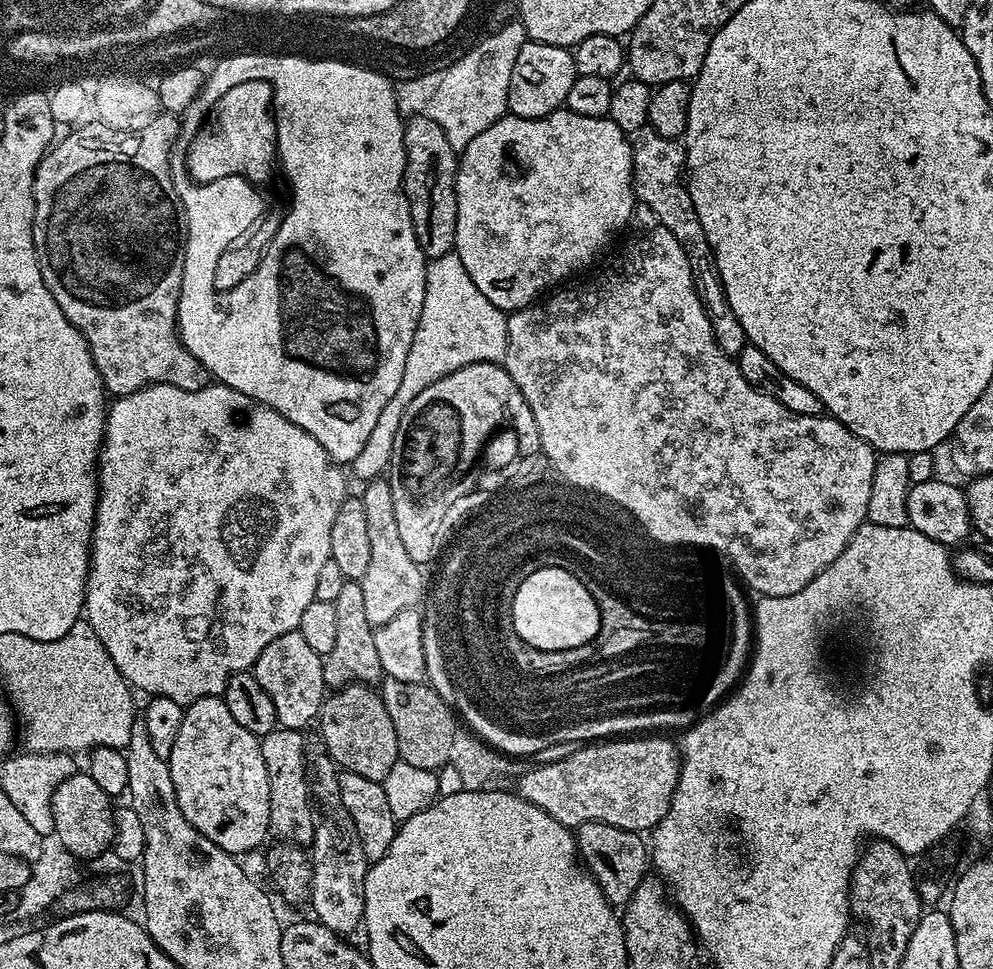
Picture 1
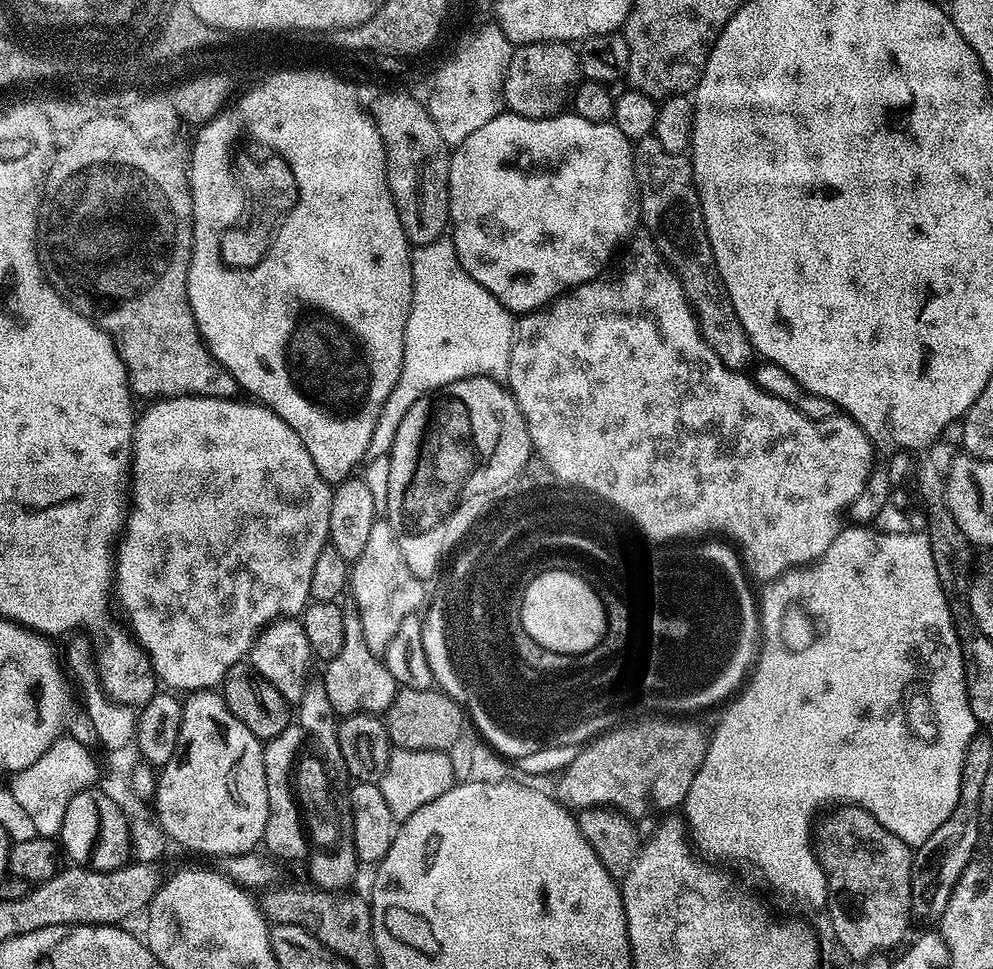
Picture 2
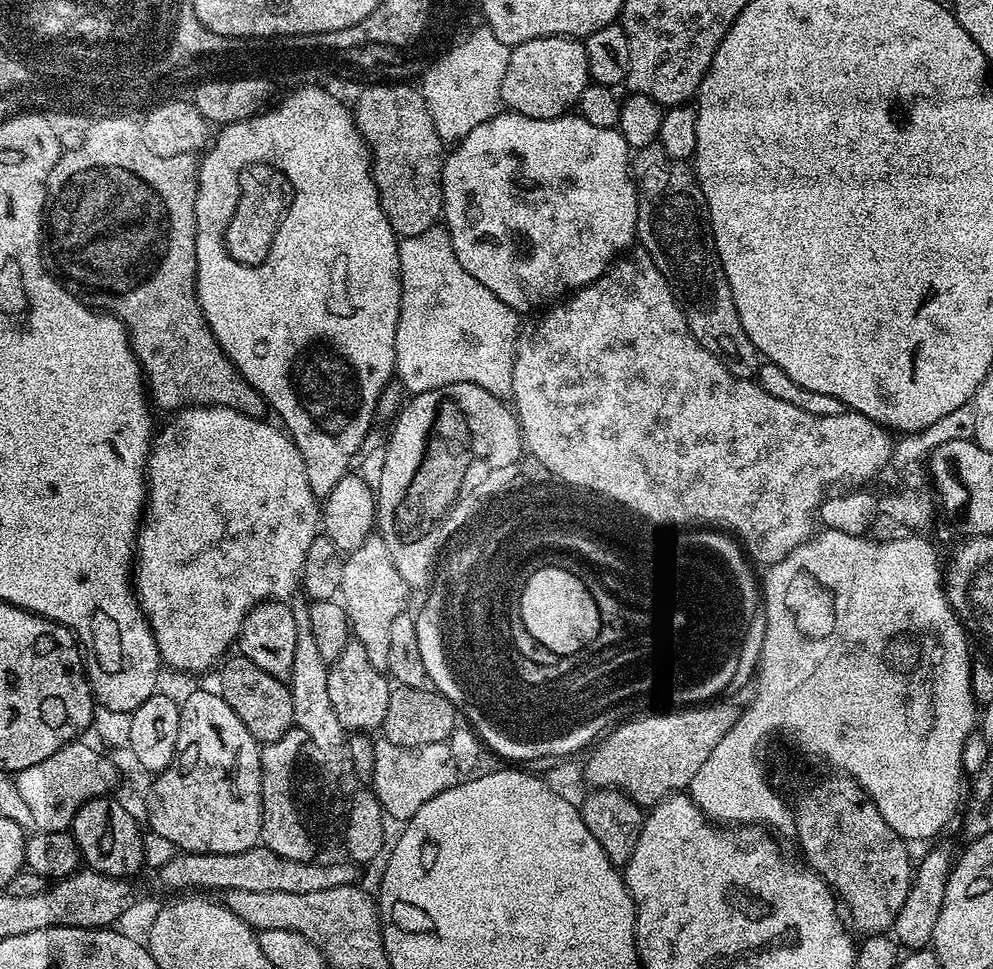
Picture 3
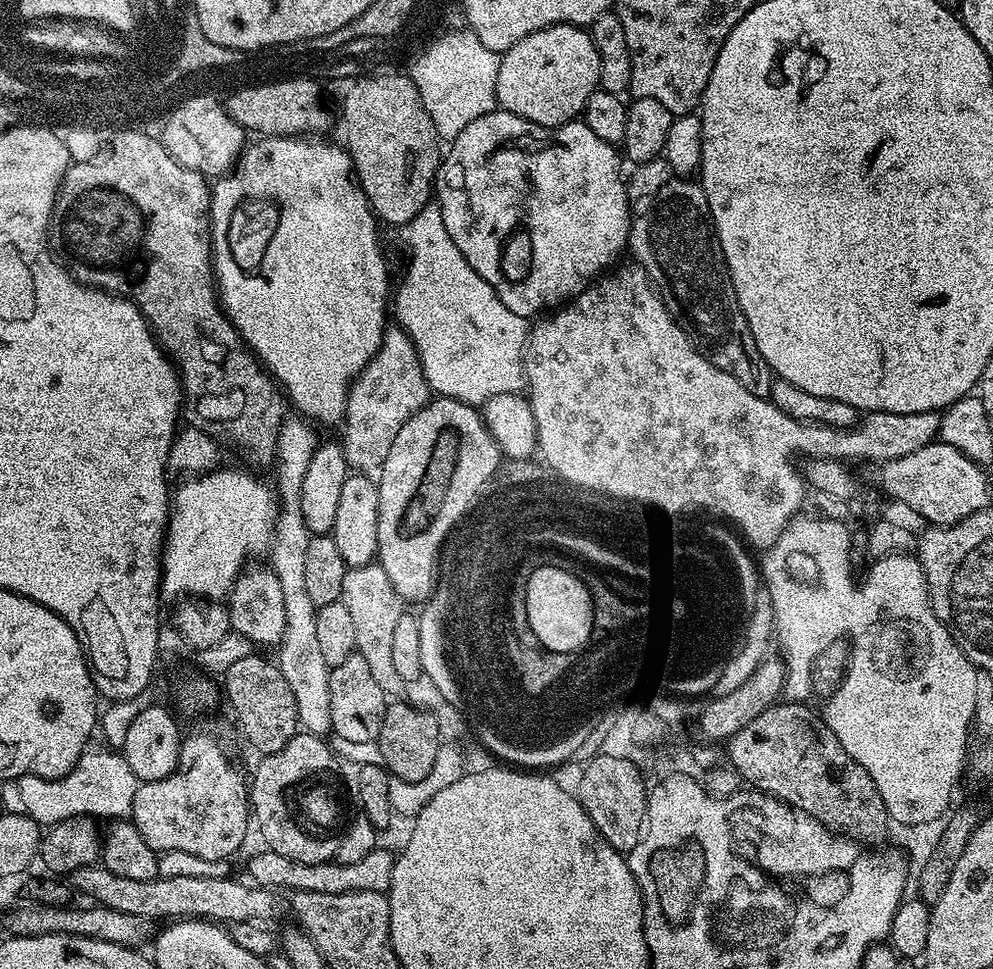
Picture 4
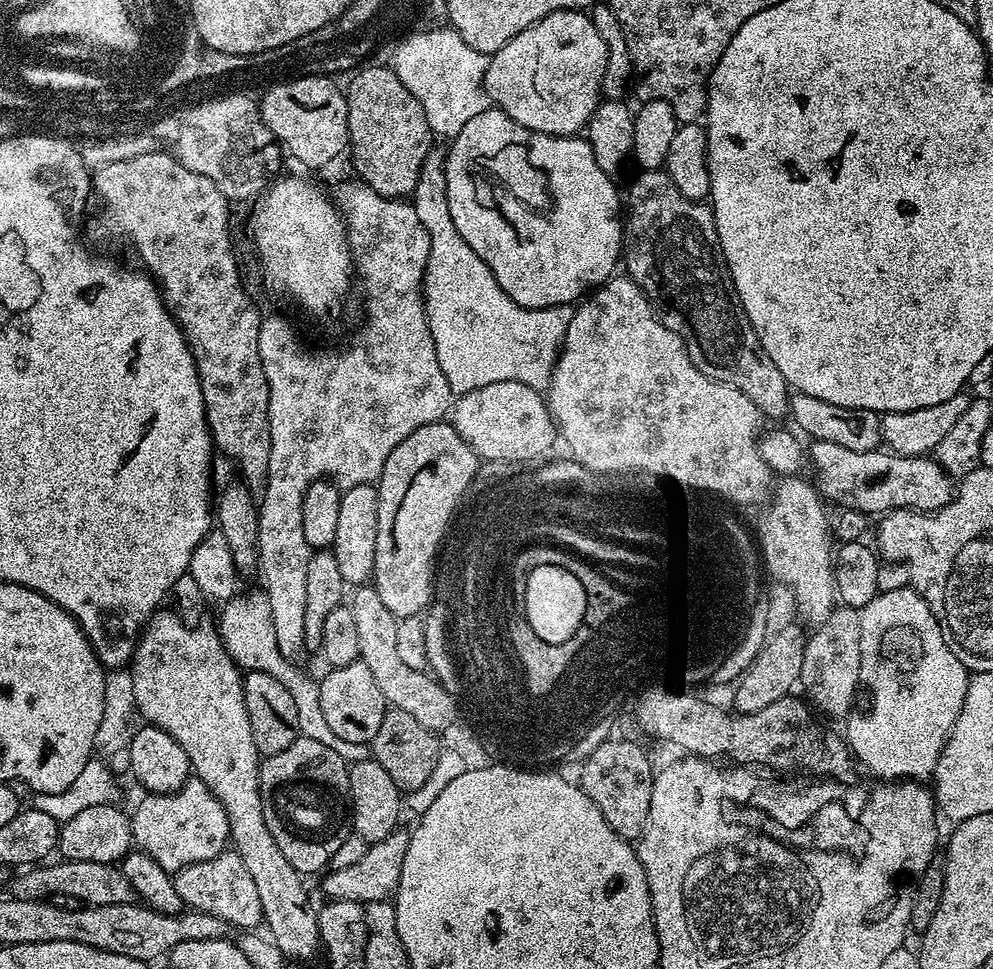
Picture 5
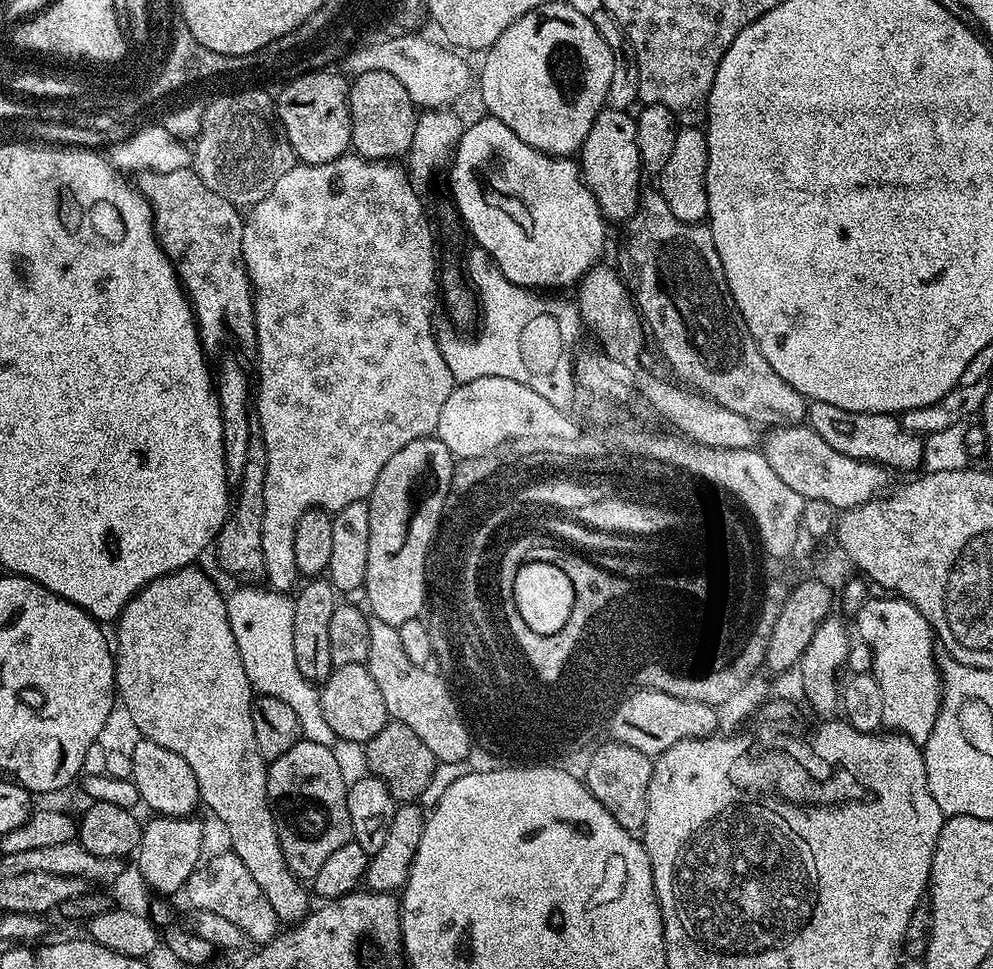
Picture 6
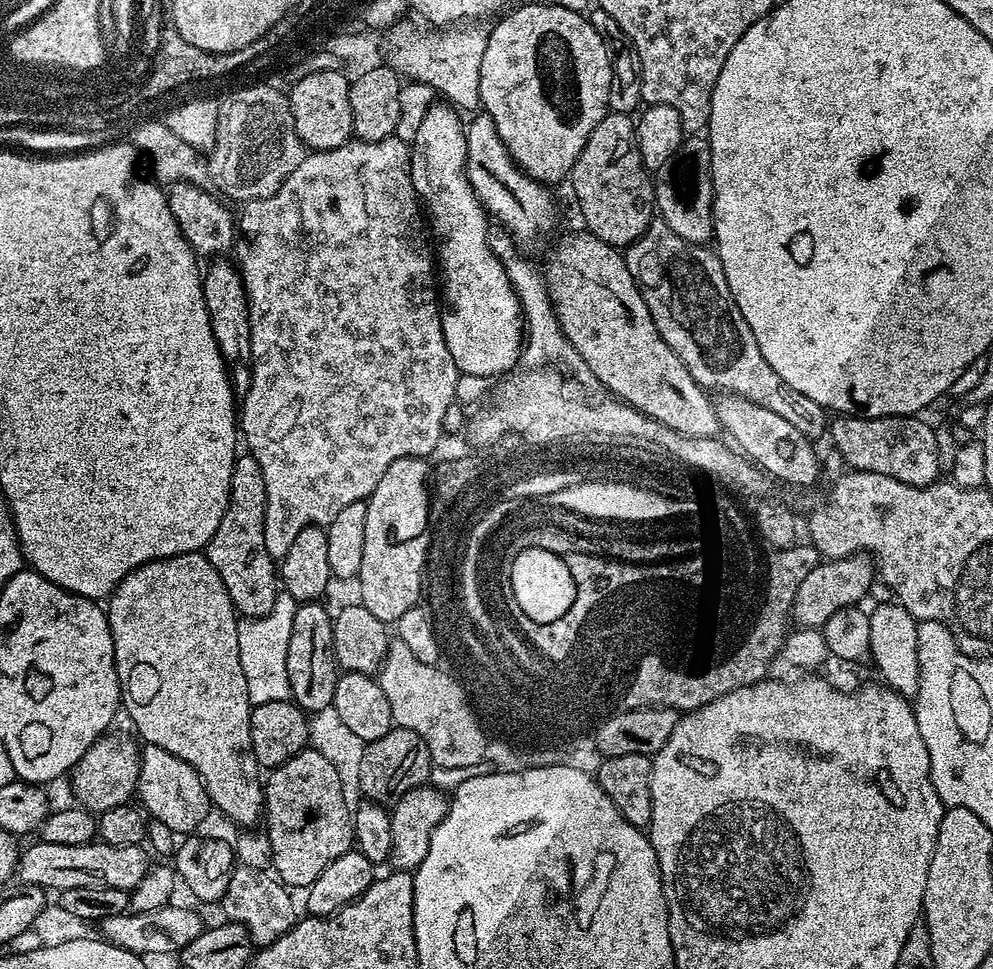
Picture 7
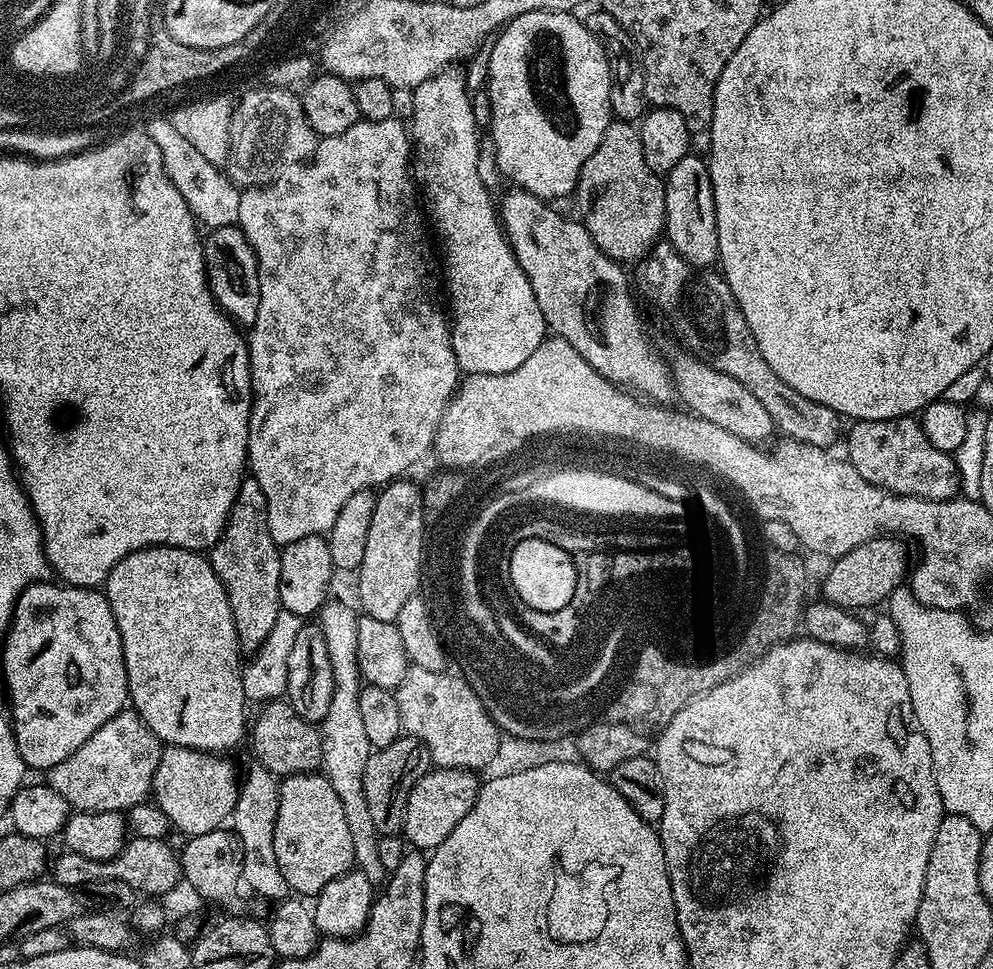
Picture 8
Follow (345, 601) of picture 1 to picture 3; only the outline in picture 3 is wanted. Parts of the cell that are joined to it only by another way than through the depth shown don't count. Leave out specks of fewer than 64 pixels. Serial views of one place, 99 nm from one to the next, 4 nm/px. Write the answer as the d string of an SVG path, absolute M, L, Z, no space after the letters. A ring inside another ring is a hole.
M354 638L349 640L346 650L342 650L342 654L329 663L326 690L330 690L334 714L338 714L338 722L342 722L345 733L372 734L375 728L376 731L383 729L392 688L389 677L370 663L362 642Z

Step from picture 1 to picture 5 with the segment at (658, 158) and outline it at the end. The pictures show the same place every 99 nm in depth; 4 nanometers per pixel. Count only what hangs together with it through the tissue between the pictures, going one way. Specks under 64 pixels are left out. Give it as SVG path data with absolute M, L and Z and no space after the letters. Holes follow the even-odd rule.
M640 170L635 174L637 176L633 178L628 192L626 188L626 219L622 224L622 264L623 267L624 264L628 267L627 275L644 291L644 295L654 305L654 311L659 316L660 323L680 335L686 350L690 354L690 358L694 362L694 366L698 366L698 370L702 370L702 374L706 374L718 382L732 384L738 390L742 390L742 394L746 394L746 398L750 398L750 402L754 402L754 406L758 406L758 410L766 418L772 418L772 416L787 417L790 412L790 389L788 383L786 378L782 378L781 372L778 371L778 366L774 366L774 362L770 362L770 354L766 354L766 350L762 350L762 342L758 342L758 334L754 334L754 326L750 326L750 318L746 318L744 307L740 305L740 295L736 293L732 275L728 272L728 267L724 261L722 246L718 242L718 230L716 229L711 207L707 203L686 198L678 190L678 186L674 186L674 182L668 177L667 171Z

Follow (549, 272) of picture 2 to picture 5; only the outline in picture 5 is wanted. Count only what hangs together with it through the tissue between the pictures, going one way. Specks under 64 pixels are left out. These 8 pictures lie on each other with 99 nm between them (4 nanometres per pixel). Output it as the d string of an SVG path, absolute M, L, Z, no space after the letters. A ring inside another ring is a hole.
M490 106L482 114L477 114L475 118L470 118L466 126L458 135L451 137L449 147L446 152L444 169L446 170L446 198L450 202L450 218L454 218L454 226L458 229L458 234L466 238L466 246L490 266L494 278L498 278L498 286L518 302L518 306L527 308L558 308L561 306L572 306L577 303L585 294L591 293L600 287L606 280L613 279L612 272L618 268L618 261L622 256L622 192L616 189L616 184L609 173L598 166L598 158L594 158L594 150L588 145L587 139L575 136L551 136L530 130L514 118L506 115L502 109Z

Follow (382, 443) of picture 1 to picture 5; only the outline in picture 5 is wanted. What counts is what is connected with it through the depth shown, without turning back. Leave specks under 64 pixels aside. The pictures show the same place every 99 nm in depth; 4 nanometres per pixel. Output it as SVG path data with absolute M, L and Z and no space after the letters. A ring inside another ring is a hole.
M433 147L422 162L418 174L418 182L414 186L410 203L414 206L414 214L418 214L418 222L426 228L430 236L430 252L426 258L422 293L424 300L424 316L430 326L430 334L434 338L434 350L438 350L438 366L442 366L442 374L446 374L446 382L450 382L450 390L457 397L478 390L492 382L522 382L534 390L544 390L556 369L556 360L560 357L560 349L564 347L566 330L570 326L573 309L568 306L558 308L527 308L518 306L502 286L498 286L498 278L466 246L466 238L458 234L454 226L454 218L450 218L450 202L446 198L446 159L445 149Z

